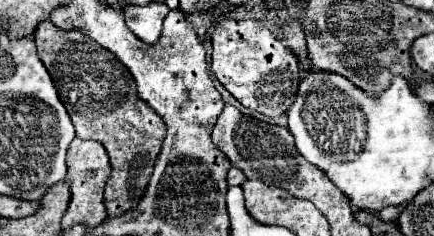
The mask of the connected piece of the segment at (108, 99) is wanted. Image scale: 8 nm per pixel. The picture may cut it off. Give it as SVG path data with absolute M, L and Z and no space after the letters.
M43 21L35 35L37 53L49 71L61 103L77 129L77 137L99 141L111 161L111 177L105 185L107 217L119 217L135 209L145 193L153 173L155 159L165 139L165 123L161 117L139 101L135 81L125 65L107 49L85 37L81 31L57 29L51 21Z

